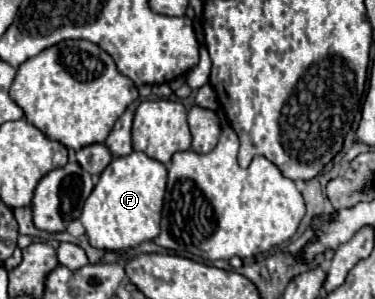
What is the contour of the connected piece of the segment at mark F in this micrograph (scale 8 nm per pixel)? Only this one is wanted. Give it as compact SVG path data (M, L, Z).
M142 151L116 157L102 171L96 187L84 203L80 221L88 241L96 249L128 249L156 239L160 231L160 211L166 193L166 167Z

